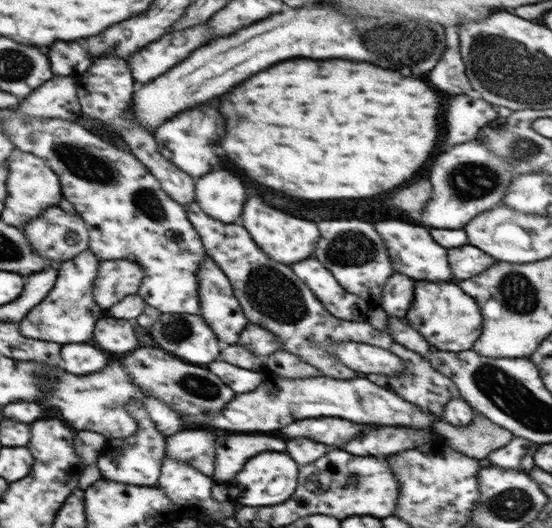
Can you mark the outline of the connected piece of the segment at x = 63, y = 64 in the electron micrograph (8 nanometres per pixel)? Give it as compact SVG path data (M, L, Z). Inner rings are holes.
M62 42L54 44L50 52L50 64L54 64L54 76L78 76L84 74L90 64L92 56L78 44L78 42Z

